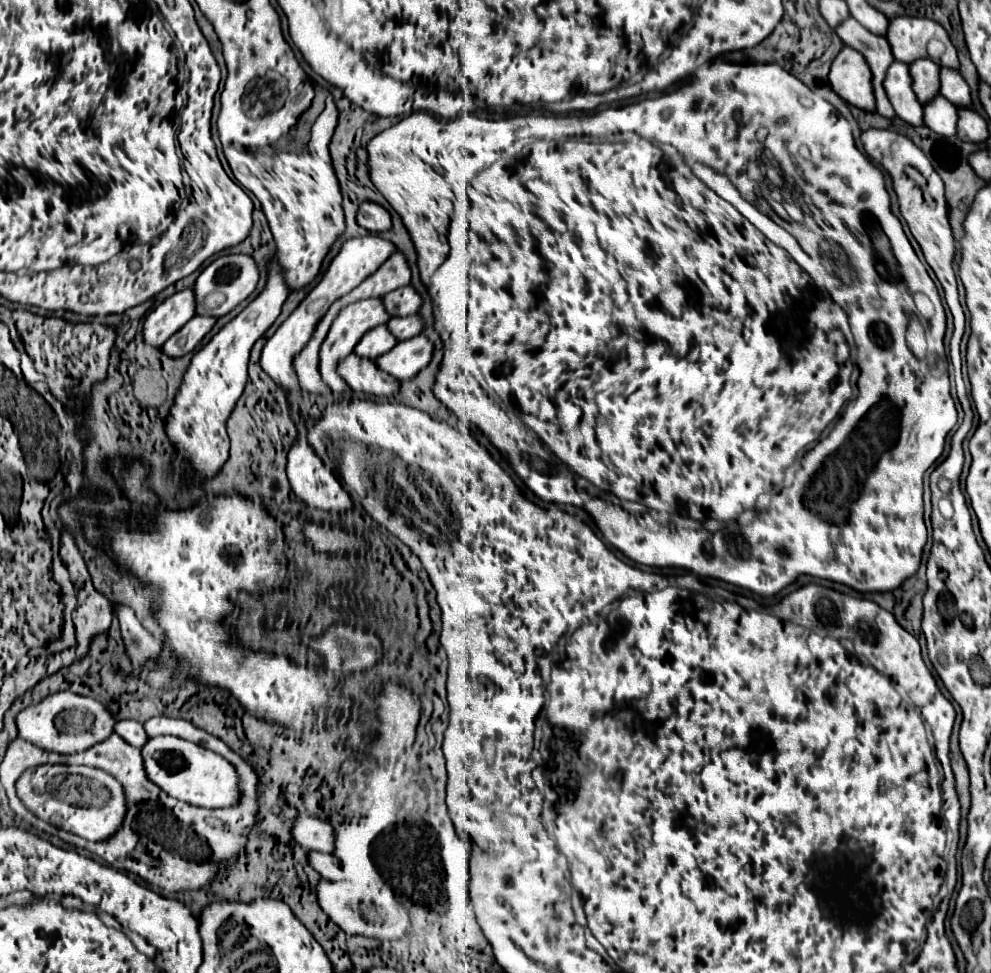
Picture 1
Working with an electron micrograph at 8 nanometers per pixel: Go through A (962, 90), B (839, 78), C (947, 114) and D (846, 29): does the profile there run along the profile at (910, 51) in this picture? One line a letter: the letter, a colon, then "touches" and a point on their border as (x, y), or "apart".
A: touches (950, 68)
B: apart
C: apart
D: touches (889, 47)

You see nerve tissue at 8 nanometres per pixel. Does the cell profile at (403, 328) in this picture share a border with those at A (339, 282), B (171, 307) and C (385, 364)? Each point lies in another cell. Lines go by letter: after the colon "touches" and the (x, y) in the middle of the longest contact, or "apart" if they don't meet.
A: apart
B: apart
C: touches (411, 337)

